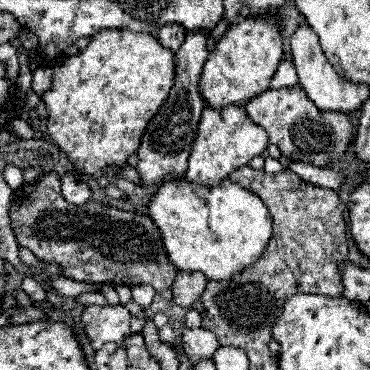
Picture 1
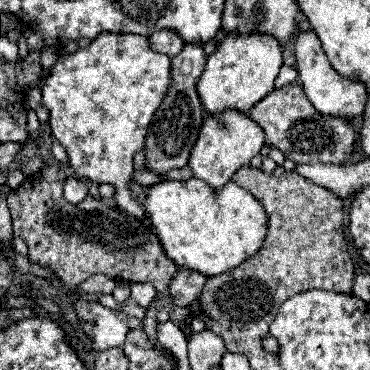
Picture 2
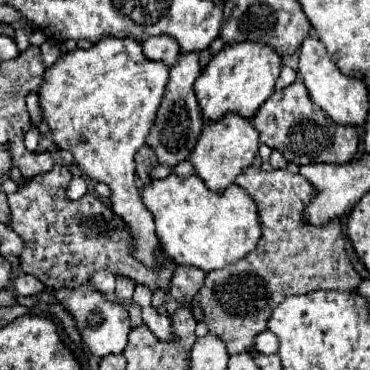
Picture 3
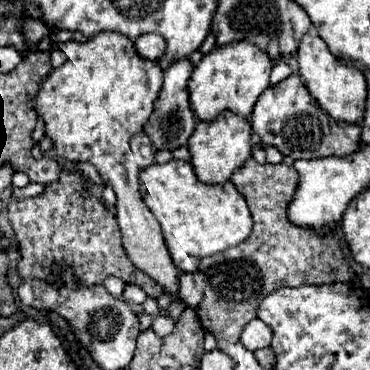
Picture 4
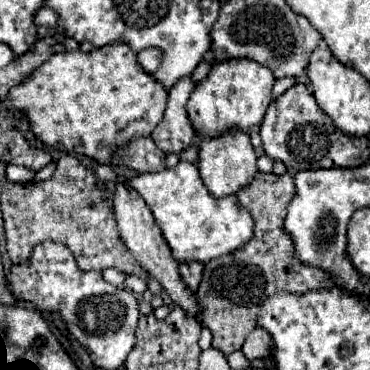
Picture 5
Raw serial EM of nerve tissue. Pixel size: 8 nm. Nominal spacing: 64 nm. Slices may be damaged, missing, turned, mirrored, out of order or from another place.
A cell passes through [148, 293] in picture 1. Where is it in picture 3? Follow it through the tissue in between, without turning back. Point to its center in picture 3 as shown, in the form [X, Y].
[143, 297]

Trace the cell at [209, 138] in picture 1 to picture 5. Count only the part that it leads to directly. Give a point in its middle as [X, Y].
[228, 164]

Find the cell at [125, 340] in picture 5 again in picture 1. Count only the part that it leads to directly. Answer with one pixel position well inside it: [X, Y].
[103, 324]

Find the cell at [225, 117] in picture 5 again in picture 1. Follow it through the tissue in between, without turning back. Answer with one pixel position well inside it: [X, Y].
[241, 67]

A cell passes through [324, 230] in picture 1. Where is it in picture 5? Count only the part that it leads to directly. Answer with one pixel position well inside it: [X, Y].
[233, 288]

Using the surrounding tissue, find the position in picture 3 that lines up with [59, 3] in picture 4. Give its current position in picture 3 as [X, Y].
[64, 11]

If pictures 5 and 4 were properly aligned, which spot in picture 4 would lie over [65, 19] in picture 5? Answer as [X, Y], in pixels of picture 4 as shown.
[60, 11]

